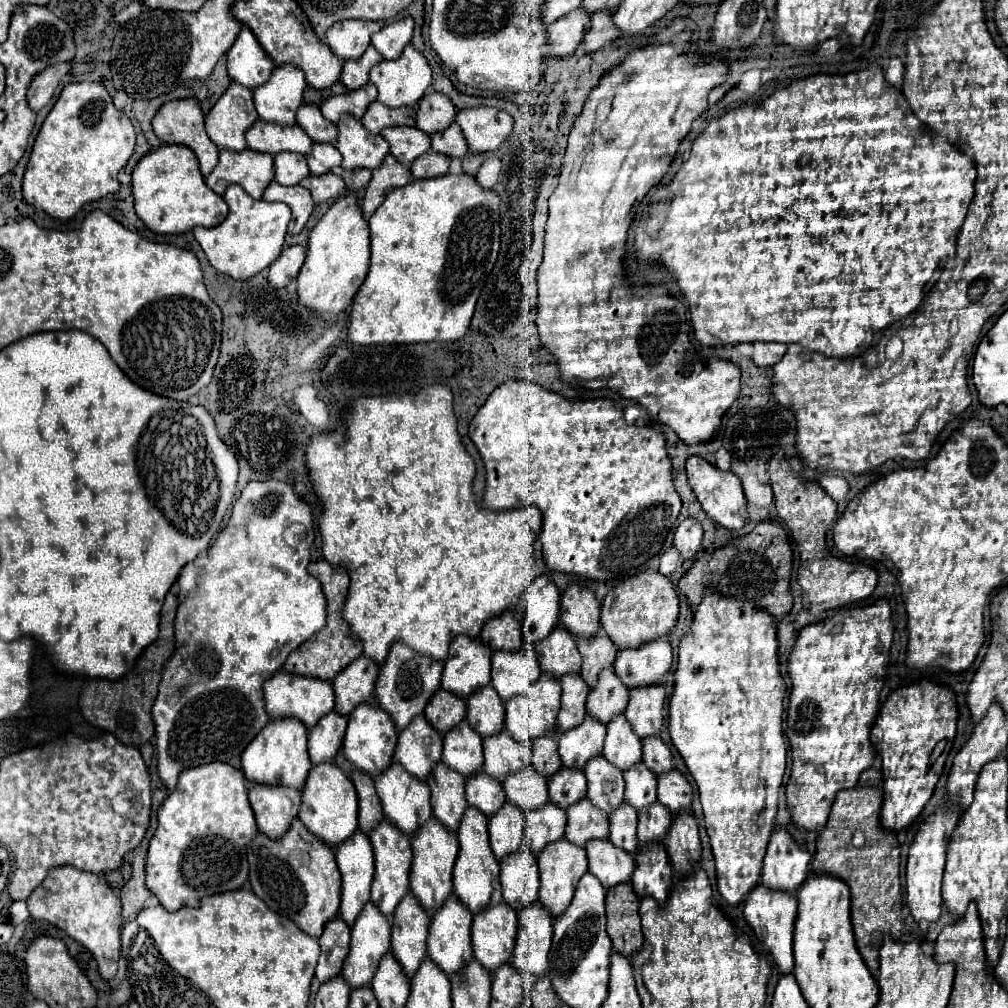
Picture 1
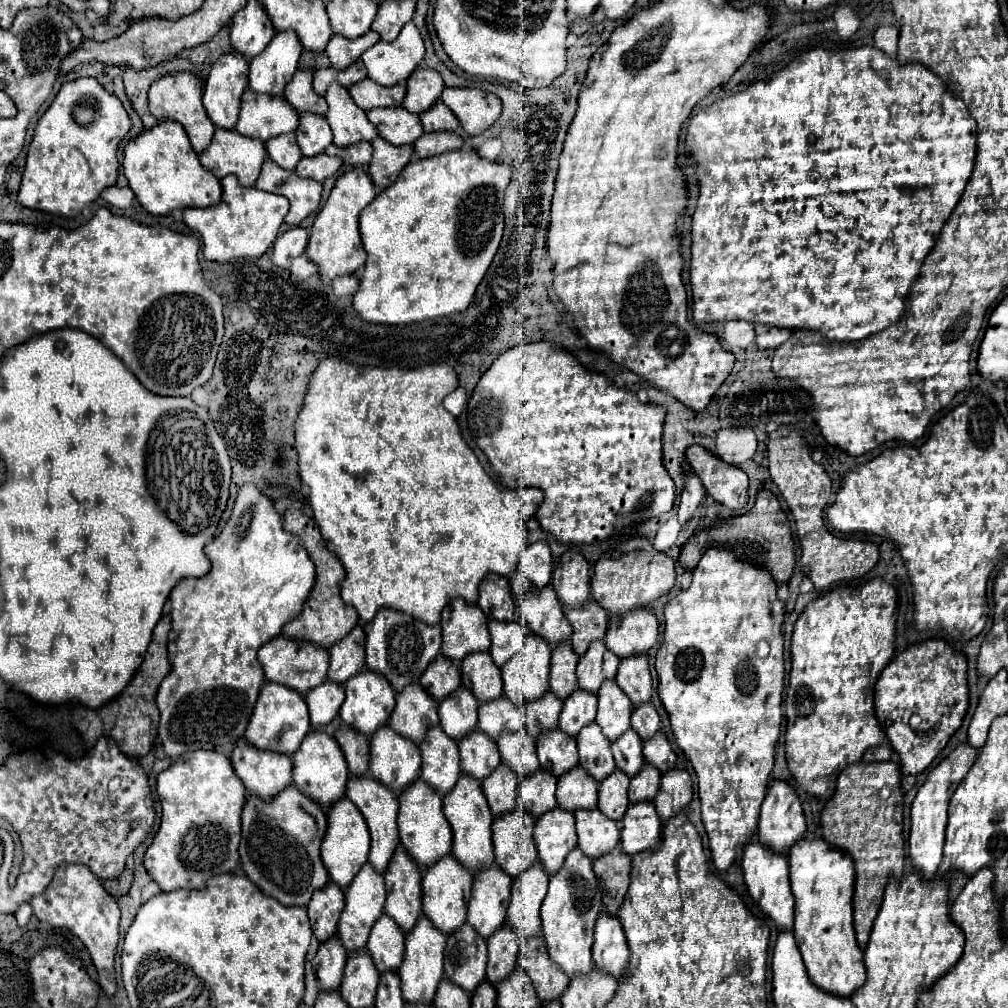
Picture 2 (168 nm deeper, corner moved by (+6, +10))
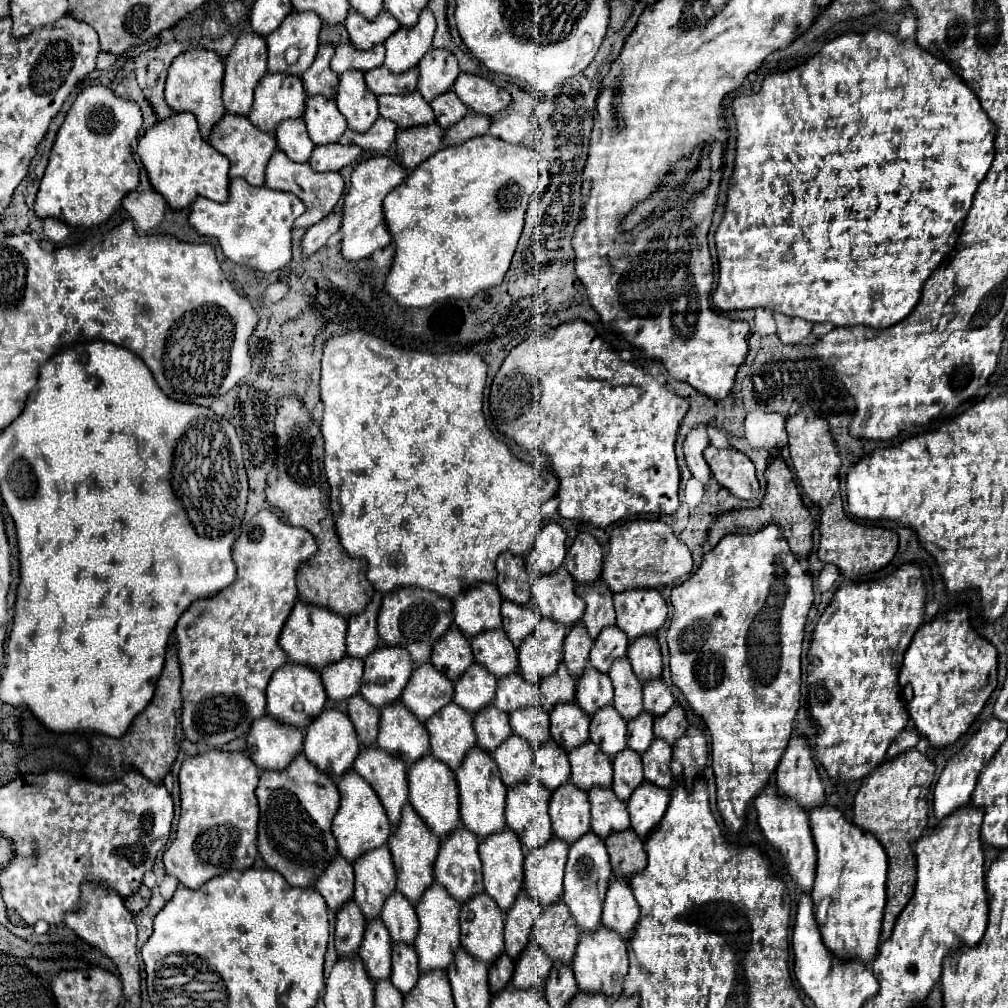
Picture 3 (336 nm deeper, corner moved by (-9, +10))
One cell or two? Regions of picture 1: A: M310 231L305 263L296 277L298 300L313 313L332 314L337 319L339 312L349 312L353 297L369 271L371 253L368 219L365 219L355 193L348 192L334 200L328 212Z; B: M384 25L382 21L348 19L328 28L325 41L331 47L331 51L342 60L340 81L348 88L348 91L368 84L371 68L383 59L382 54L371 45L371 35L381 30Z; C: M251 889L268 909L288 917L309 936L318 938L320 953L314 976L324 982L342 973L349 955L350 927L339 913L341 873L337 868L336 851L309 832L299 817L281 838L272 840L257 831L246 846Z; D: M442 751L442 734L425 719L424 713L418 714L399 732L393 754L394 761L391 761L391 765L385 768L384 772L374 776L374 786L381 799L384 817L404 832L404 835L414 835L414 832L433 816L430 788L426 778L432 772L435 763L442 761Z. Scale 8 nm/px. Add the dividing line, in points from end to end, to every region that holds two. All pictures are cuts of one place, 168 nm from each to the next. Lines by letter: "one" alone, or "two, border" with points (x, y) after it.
A: one
B: two, border (370, 44), (357, 58), (344, 59), (342, 61)
C: two, border (337, 914), (323, 926), (318, 939)
D: two, border (394, 761), (396, 760), (412, 775), (425, 780)

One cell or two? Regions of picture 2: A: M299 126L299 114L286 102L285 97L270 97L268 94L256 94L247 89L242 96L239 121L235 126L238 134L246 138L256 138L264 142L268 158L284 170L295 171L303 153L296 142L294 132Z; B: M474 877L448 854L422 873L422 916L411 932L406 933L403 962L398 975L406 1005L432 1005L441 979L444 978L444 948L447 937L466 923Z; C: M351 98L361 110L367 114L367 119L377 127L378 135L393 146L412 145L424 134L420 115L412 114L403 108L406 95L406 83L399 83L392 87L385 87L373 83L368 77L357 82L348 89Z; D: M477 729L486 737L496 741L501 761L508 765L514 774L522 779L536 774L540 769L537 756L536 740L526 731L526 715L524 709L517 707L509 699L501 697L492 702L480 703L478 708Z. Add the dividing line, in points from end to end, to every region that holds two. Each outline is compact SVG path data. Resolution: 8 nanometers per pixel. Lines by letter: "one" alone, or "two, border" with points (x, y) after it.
A: two, border (293, 133), (276, 135), (264, 143)
B: two, border (422, 915), (434, 926), (446, 937)
C: two, border (401, 107), (399, 105), (394, 107), (375, 107), (365, 112)
D: two, border (525, 729), (516, 732), (503, 732), (495, 740)

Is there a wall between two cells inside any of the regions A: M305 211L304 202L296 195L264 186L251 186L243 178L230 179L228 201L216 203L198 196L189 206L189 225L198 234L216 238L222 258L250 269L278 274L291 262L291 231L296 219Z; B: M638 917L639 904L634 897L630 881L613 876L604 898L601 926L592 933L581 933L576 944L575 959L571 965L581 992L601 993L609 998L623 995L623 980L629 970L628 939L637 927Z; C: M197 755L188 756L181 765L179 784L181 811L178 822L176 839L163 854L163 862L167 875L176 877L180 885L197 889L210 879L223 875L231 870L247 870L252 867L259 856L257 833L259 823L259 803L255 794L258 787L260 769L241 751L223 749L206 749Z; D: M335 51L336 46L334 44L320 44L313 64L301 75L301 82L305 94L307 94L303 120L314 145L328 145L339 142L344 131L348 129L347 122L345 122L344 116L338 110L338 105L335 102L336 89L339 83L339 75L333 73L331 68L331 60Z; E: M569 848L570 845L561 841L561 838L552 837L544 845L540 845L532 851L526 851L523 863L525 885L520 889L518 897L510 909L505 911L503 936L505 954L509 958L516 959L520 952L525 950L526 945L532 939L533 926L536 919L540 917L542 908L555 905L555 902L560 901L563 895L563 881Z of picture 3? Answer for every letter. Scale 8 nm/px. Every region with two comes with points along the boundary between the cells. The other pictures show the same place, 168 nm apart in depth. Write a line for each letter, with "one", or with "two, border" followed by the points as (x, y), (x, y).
A: one
B: two, border (601, 925), (606, 925), (615, 930), (627, 940)
C: one
D: two, border (307, 97), (320, 95), (334, 99)
E: two, border (524, 885), (526, 891), (542, 907)

